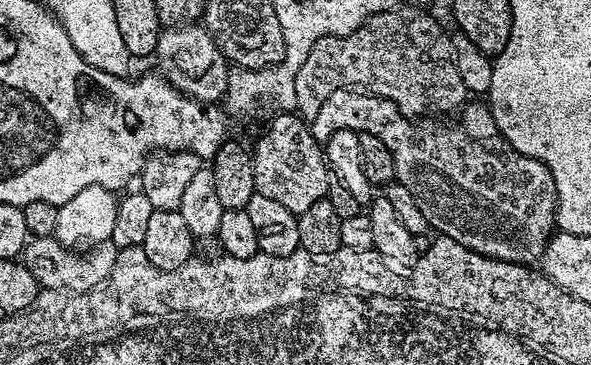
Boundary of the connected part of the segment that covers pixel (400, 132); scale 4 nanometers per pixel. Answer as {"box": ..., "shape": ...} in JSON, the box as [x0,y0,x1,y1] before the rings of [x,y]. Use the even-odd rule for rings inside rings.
{"box":[310,90,558,264],"shape":[[[337,90],[320,104],[320,112],[310,122],[310,131],[317,142],[325,143],[340,124],[343,130],[357,130],[380,136],[394,161],[394,176],[412,192],[414,202],[424,212],[431,231],[443,238],[456,240],[472,252],[480,252],[501,262],[534,264],[542,257],[546,243],[556,226],[556,199],[558,193],[552,180],[552,172],[540,160],[516,152],[504,140],[490,115],[489,105],[467,105],[461,111],[460,122],[429,130],[417,121],[401,114],[394,102],[377,98],[361,90]]]}

